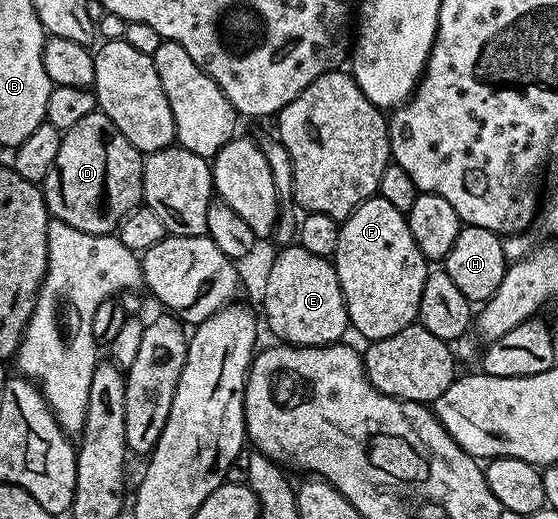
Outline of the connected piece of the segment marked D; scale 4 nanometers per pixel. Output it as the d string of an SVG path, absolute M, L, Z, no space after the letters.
M101 112L81 116L73 128L62 131L61 148L57 148L57 160L41 184L43 199L47 205L48 215L56 222L69 224L77 232L90 234L110 234L127 215L134 212L143 202L143 159L144 155Z

